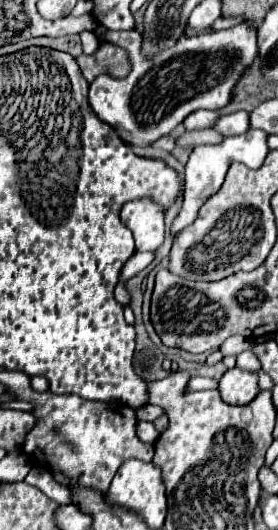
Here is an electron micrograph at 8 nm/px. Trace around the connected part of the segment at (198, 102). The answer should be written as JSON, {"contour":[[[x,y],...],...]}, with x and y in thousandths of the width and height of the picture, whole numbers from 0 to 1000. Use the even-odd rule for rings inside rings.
{"contour":[[[856,45],[791,60],[655,68],[626,91],[583,94],[547,113],[504,102],[504,60],[388,57],[374,72],[460,98],[468,140],[453,147],[410,147],[403,140],[345,143],[324,158],[324,200],[446,268],[489,275],[547,272],[561,260],[619,249],[683,211],[719,204],[784,208],[820,196],[849,151],[928,98],[921,53],[928,49]]]}

